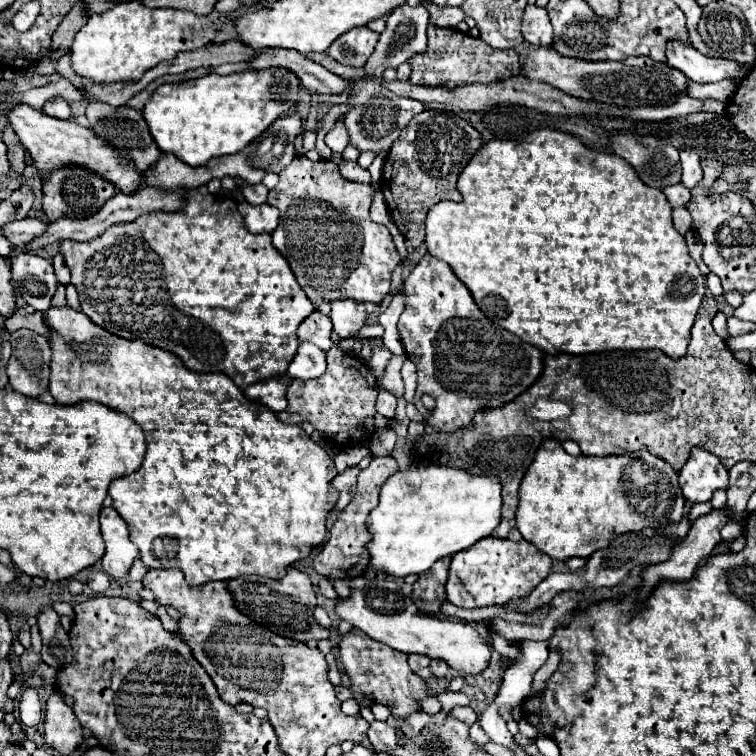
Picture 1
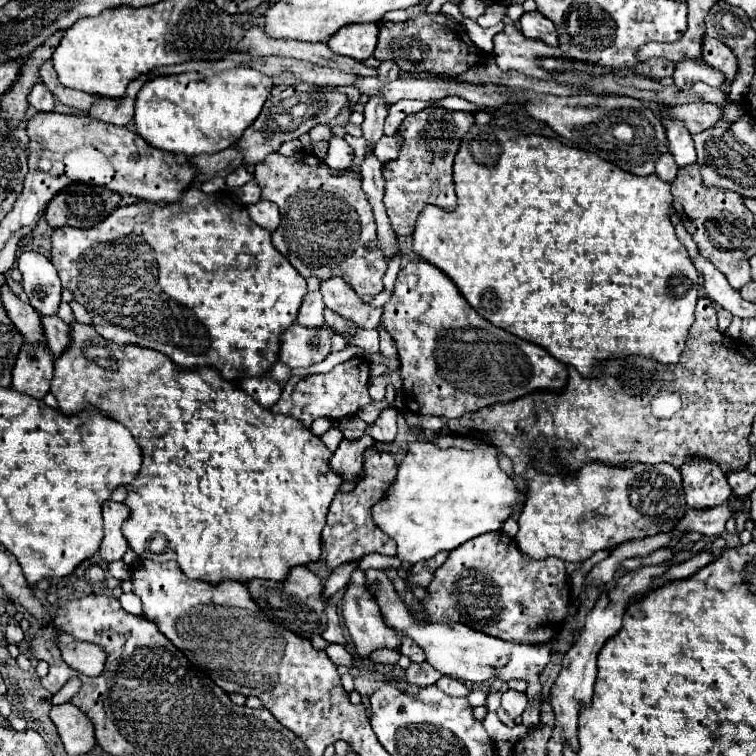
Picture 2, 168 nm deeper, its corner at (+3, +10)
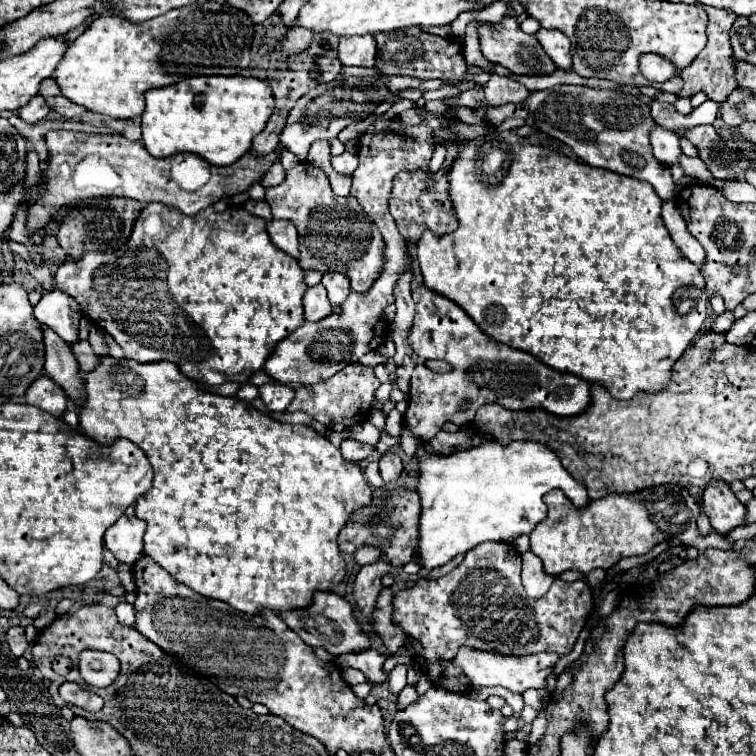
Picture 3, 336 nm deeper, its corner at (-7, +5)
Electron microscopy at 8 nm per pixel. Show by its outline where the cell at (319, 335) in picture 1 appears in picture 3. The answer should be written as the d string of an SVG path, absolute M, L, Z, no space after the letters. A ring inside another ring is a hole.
M314 285L304 295L304 317L306 321L322 321L330 315L332 305L328 301L326 289L320 285Z

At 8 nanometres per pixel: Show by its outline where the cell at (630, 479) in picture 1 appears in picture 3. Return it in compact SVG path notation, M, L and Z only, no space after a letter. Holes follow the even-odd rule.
M680 483L656 485L626 495L608 493L602 499L590 501L582 509L578 509L564 495L564 491L554 489L544 495L544 503L548 505L548 517L540 521L530 533L530 549L542 559L544 569L550 575L558 575L568 569L580 573L590 573L598 567L608 569L616 565L622 557L646 555L652 547L670 537L680 539L684 545L696 547L700 553L704 553L708 547L734 547L716 531L706 537L698 533L696 519L700 515L700 505Z

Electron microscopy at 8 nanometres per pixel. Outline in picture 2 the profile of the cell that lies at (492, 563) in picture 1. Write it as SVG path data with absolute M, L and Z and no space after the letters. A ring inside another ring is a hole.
M504 532L482 534L480 538L472 538L472 542L452 550L448 560L434 572L426 592L428 596L422 600L422 608L428 622L464 622L466 626L472 626L474 630L480 630L488 636L516 644L546 644L554 640L564 624L562 620L568 616L572 598L570 578L562 560L532 560L522 554L516 542Z

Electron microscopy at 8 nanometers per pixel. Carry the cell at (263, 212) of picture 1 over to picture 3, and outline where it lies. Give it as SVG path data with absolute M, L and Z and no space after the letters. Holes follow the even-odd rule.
M270 219L266 221L266 231L276 247L286 251L292 257L298 257L298 233L290 221Z

